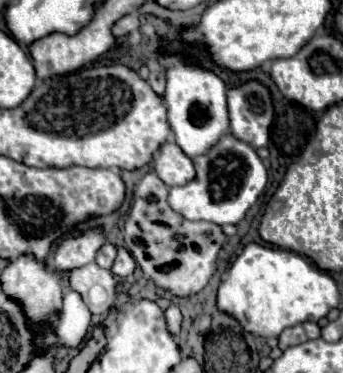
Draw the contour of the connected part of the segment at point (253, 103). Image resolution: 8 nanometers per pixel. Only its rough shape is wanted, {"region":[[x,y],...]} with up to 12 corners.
{"region":[[247,80],[227,92],[231,132],[267,146],[271,90]]}

